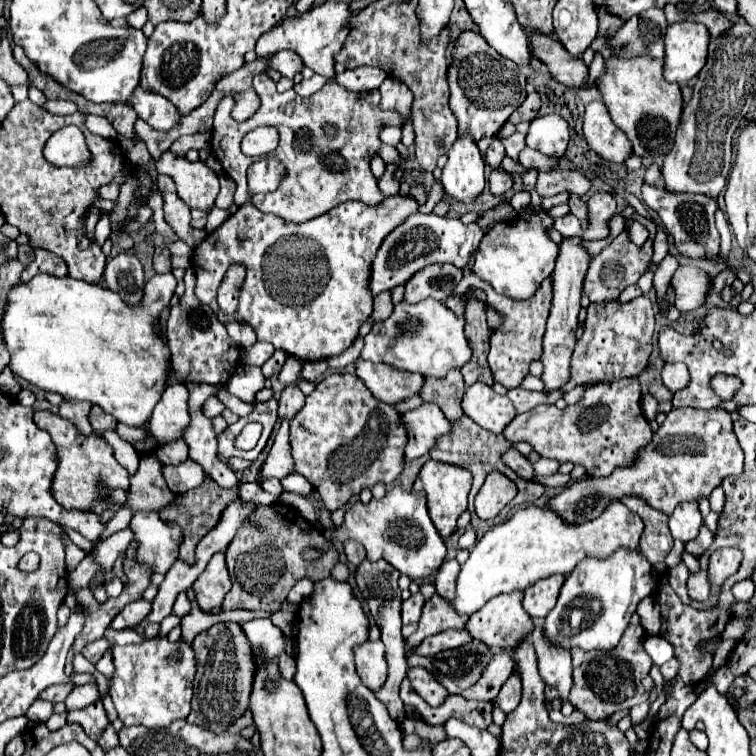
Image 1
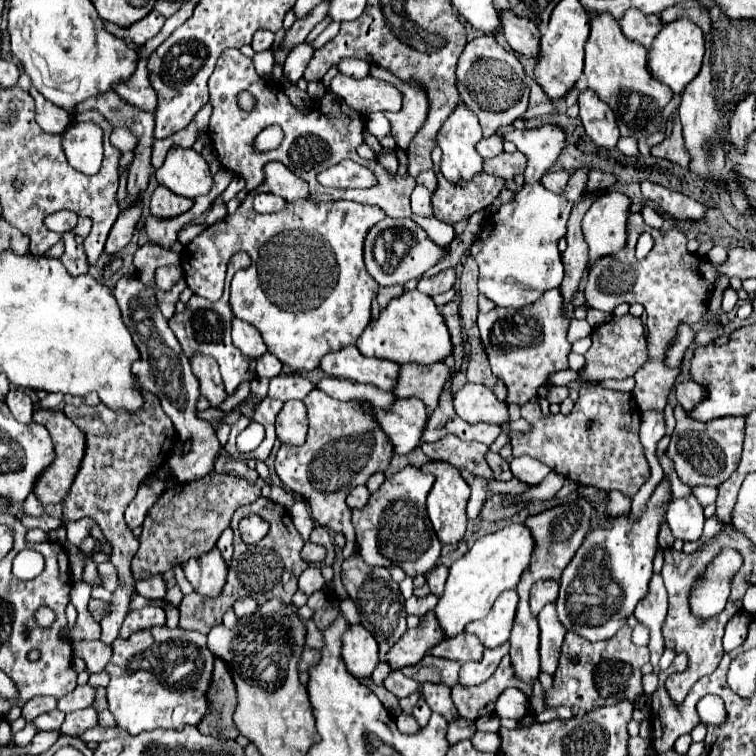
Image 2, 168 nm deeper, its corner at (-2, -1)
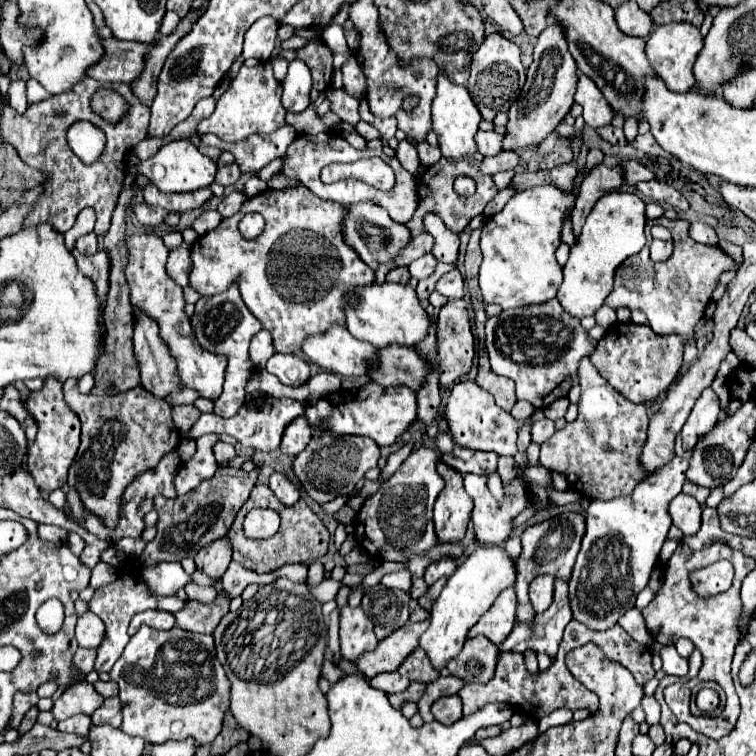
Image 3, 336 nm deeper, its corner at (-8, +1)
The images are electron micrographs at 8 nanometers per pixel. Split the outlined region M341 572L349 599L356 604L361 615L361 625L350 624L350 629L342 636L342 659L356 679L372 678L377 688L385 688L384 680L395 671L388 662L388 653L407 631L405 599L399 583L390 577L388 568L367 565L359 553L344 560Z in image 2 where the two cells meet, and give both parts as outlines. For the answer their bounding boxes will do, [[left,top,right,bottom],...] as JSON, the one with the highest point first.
[[342,553,407,688],[342,625,379,679]]

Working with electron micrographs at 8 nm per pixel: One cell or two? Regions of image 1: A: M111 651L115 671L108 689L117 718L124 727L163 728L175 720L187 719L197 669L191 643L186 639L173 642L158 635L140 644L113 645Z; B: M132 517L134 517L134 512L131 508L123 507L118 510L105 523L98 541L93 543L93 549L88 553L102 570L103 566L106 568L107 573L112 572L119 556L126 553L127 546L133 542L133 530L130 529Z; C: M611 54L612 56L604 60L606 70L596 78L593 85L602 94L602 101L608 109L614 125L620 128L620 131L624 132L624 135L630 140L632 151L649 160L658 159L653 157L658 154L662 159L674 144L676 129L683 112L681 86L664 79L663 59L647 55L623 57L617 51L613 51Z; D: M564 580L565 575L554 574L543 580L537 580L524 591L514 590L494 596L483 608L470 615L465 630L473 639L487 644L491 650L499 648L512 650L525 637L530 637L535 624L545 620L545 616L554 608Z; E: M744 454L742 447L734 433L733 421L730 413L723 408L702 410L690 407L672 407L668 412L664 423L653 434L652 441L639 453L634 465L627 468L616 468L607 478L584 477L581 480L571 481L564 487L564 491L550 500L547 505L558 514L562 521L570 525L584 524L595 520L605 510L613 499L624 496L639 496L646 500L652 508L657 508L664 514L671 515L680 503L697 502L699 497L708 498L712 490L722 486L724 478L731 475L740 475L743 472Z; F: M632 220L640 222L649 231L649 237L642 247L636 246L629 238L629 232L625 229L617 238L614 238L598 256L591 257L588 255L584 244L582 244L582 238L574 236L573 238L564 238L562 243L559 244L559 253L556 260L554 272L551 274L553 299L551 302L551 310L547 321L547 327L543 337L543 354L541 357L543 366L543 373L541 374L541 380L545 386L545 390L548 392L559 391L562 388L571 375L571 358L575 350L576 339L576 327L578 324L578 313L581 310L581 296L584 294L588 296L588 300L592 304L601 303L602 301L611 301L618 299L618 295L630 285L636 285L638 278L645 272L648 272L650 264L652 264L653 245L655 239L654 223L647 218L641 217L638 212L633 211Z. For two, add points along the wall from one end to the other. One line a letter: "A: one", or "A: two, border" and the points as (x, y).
A: one
B: two, border (129, 527), (119, 529), (98, 541)
C: one
D: two, border (523, 591), (522, 606), (534, 625)
E: one
F: two, border (591, 259), (583, 278), (583, 293)

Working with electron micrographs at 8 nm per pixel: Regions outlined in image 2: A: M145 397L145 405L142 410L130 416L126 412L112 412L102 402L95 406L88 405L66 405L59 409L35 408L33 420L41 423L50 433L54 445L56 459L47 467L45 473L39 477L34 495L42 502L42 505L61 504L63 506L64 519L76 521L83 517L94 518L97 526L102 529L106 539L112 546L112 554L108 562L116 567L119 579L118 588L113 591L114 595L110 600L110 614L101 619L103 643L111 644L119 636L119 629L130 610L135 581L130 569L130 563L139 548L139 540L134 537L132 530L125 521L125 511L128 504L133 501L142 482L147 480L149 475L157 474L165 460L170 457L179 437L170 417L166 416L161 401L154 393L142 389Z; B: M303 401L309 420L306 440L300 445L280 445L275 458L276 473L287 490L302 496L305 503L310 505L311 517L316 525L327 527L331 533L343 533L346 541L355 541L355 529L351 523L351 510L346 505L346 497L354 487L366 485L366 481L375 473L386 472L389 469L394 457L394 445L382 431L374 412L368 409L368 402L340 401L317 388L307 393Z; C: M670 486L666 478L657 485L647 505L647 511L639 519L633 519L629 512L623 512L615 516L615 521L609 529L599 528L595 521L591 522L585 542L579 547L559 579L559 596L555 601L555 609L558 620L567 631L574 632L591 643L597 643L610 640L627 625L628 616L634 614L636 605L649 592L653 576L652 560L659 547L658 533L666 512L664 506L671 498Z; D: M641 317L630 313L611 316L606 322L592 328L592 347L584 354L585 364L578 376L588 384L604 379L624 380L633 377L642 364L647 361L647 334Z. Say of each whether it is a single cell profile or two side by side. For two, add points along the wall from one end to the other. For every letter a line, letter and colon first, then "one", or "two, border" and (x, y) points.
A: two, border (61, 408), (85, 434), (84, 458), (62, 503)
B: one
C: one
D: one

